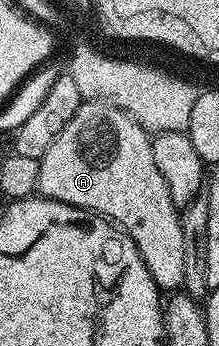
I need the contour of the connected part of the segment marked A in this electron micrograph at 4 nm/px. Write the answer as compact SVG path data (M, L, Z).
M100 99L82 101L63 133L39 161L37 191L94 216L108 219L135 243L158 288L173 293L182 286L183 229L179 209L171 201L167 181L155 165L150 132L123 109Z

